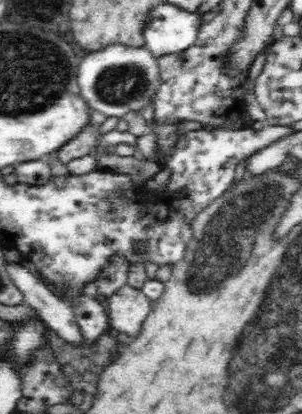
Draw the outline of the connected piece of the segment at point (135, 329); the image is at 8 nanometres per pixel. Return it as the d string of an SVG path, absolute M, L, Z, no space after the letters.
M126 285L104 302L112 333L126 334L131 339L140 336L152 305L141 290Z

